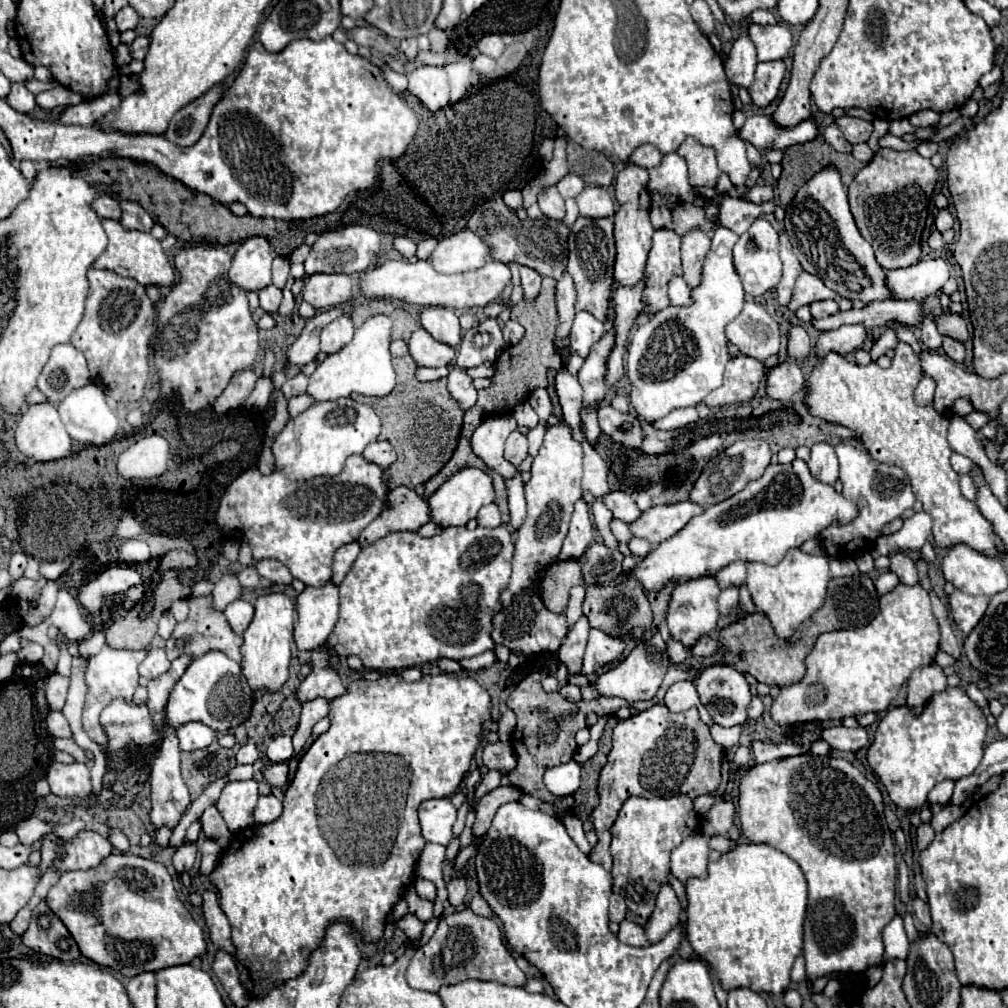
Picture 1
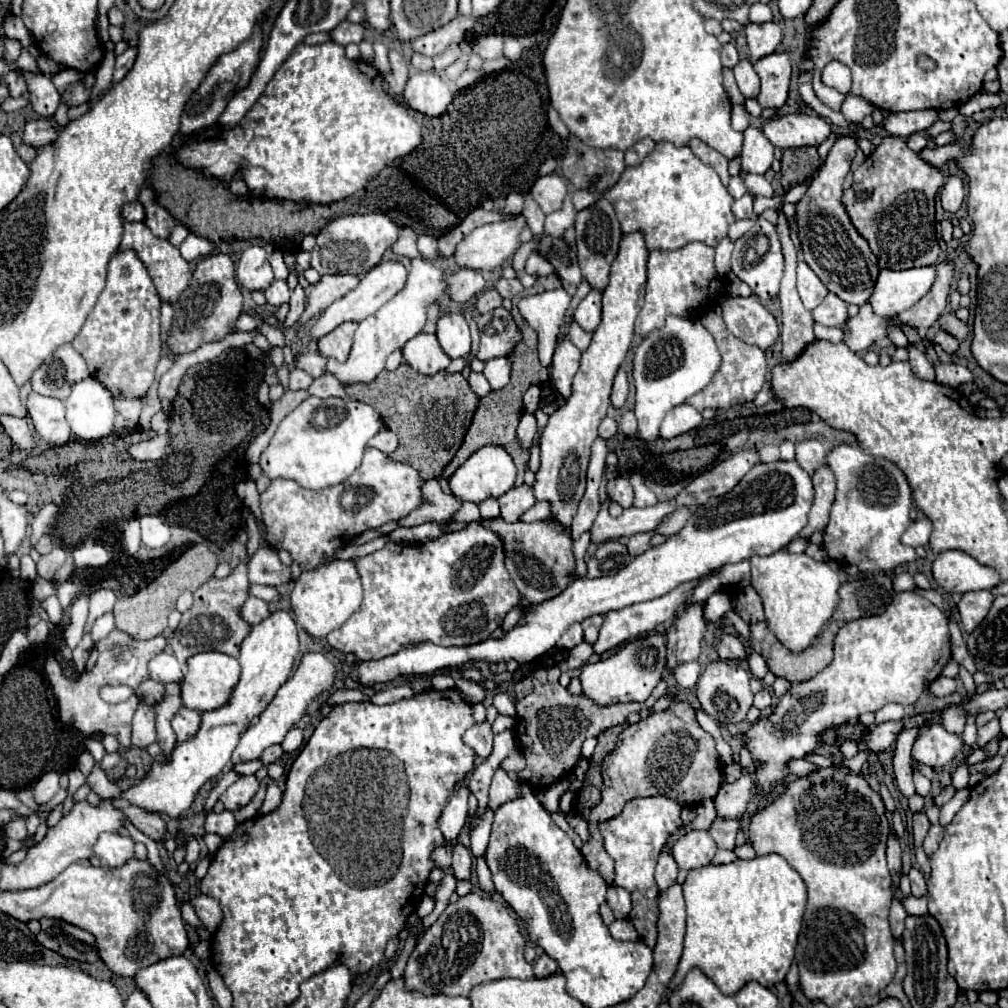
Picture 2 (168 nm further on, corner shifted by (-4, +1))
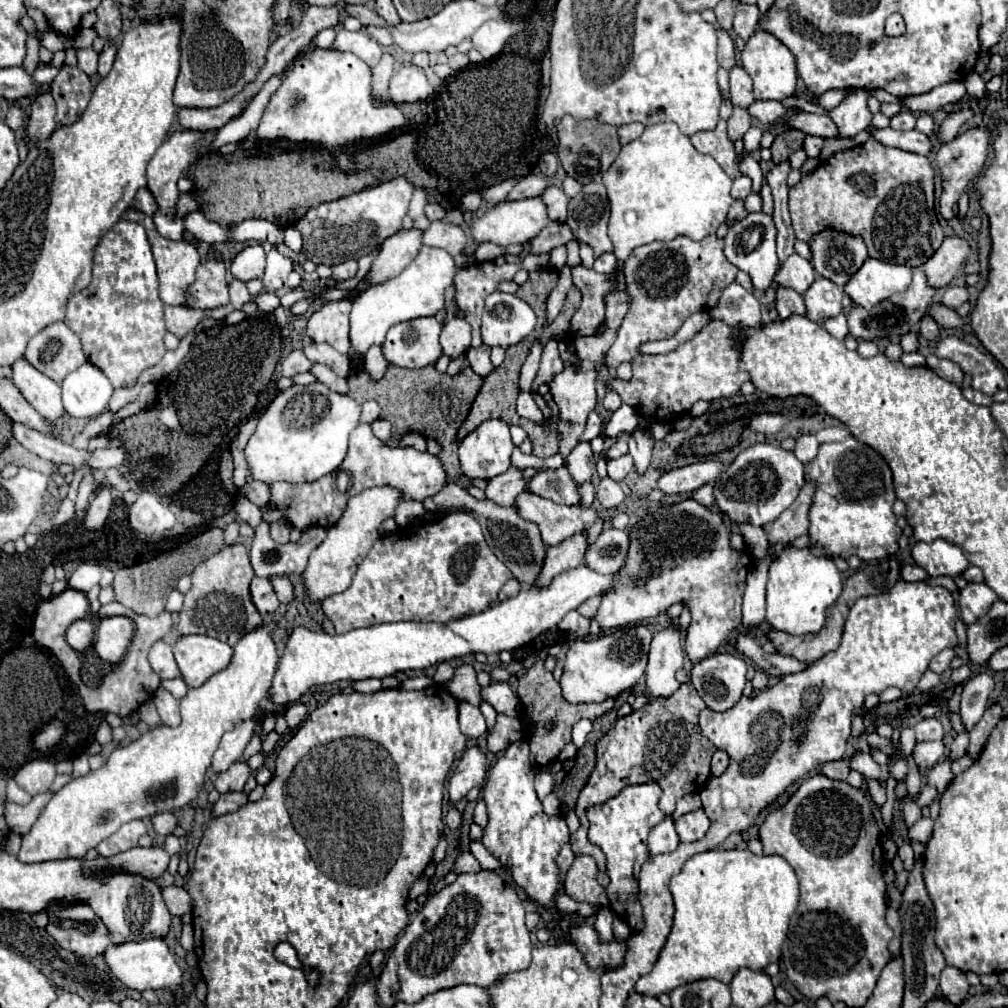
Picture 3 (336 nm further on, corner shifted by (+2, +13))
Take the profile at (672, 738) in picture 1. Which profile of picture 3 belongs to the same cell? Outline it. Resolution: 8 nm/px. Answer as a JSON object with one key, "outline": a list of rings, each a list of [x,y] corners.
{"outline":[[[686,683],[672,697],[668,697],[668,699],[650,699],[642,709],[632,711],[628,717],[618,719],[614,729],[610,729],[598,741],[598,745],[596,745],[596,755],[598,755],[596,767],[594,767],[588,783],[580,791],[580,797],[578,797],[578,803],[576,803],[576,815],[580,817],[580,829],[574,835],[570,835],[570,845],[572,845],[574,855],[590,855],[596,861],[598,871],[606,871],[604,853],[588,841],[586,809],[590,805],[604,803],[604,801],[616,797],[624,787],[638,785],[638,783],[658,783],[664,789],[664,813],[666,815],[672,815],[674,805],[680,797],[684,797],[688,793],[698,793],[704,787],[704,783],[708,781],[708,775],[710,775],[710,757],[716,751],[716,747],[700,733],[700,727],[698,727],[698,713],[704,707],[706,705],[700,699],[700,695],[696,693],[696,689],[690,683]]]}

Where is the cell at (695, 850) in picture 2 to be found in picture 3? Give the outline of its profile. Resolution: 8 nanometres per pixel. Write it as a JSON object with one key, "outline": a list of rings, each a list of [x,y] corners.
{"outline":[[[696,809],[696,811],[688,811],[684,813],[680,819],[676,819],[676,833],[680,835],[682,843],[692,843],[692,841],[700,841],[708,827],[710,827],[710,819],[704,813],[704,809]]]}

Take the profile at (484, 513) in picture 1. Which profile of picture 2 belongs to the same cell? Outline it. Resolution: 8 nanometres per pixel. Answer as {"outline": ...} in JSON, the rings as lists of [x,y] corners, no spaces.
{"outline":[[[486,499],[478,507],[480,507],[480,517],[482,519],[494,519],[494,517],[500,515],[500,507],[498,507],[496,499]]]}

